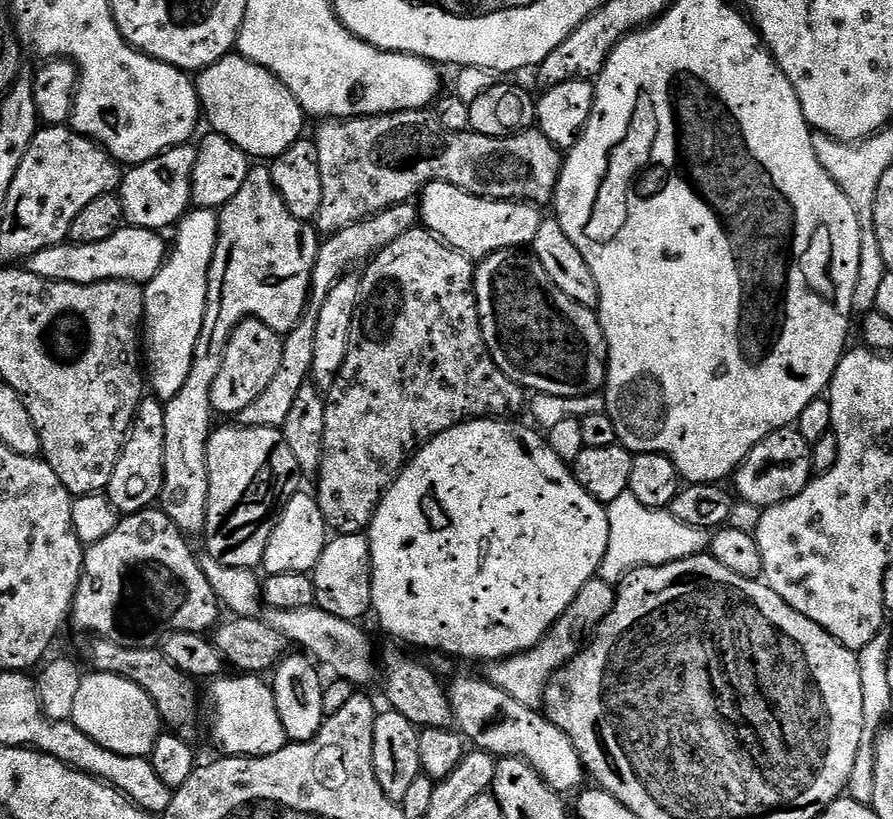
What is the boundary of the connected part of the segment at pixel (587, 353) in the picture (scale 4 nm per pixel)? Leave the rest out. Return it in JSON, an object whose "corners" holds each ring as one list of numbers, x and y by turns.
{"corners":[[509,250,495,252,479,261,476,264,476,309,480,315,482,338,490,350,494,362,500,367,502,374,509,376,521,388,532,394,544,393,560,396,584,396,599,393,603,389,604,379,608,377,608,347,600,325,599,315,593,309,574,302,574,298,566,298,566,294,562,294,562,290,558,290,558,286,554,286,550,274,546,274,546,270,542,270,542,262,538,262,535,256,524,250]]}

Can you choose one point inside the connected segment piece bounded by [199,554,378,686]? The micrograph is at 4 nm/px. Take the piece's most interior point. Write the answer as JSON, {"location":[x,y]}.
{"location":[340,644]}

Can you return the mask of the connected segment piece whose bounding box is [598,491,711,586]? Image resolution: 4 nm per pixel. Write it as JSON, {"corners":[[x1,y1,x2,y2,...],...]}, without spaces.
{"corners":[[628,491,607,505,610,539,600,563,599,579,617,585,626,573,646,565,664,565,670,561,697,556,711,547,711,533,707,529,688,527,678,522,671,511,643,506]]}

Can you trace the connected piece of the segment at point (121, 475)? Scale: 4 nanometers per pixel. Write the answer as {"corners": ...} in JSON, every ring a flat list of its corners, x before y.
{"corners":[[155,398,141,400,132,429,128,431,128,440,124,444,122,454,118,458,118,466,114,466,114,475,106,489,109,504,115,506,117,513,131,514,143,512,153,507,159,501,160,491,164,485,164,463,166,462,166,418,164,417,164,404]]}

